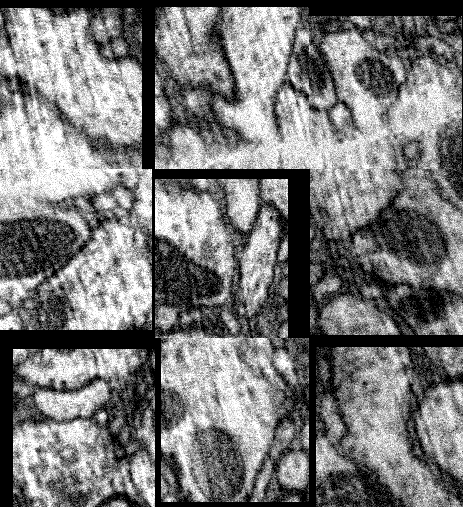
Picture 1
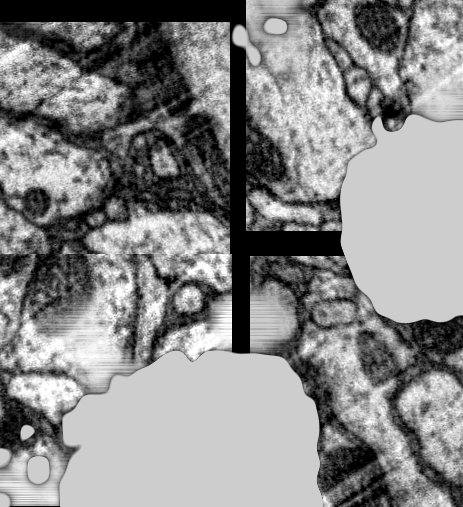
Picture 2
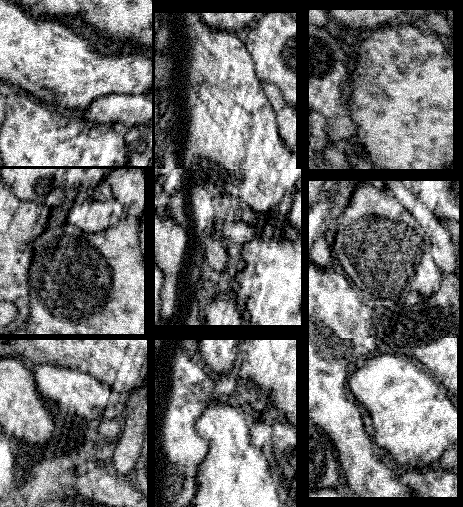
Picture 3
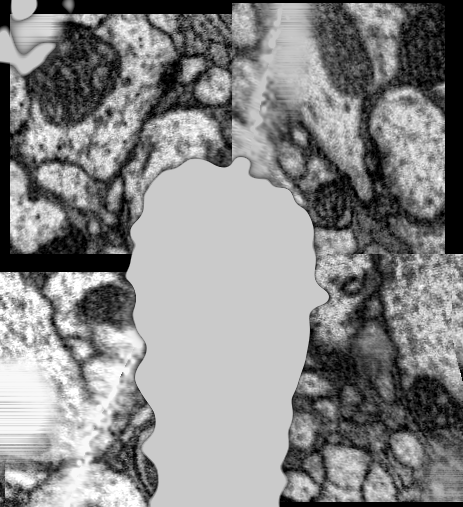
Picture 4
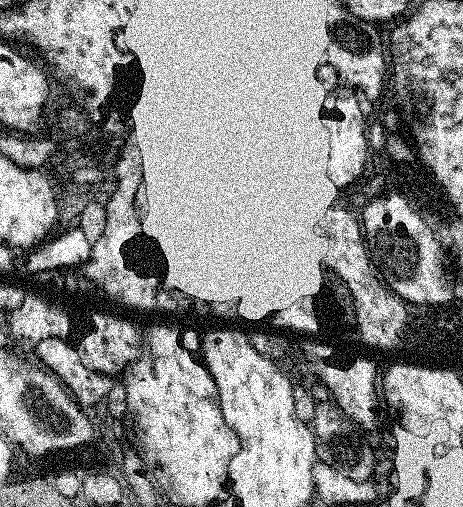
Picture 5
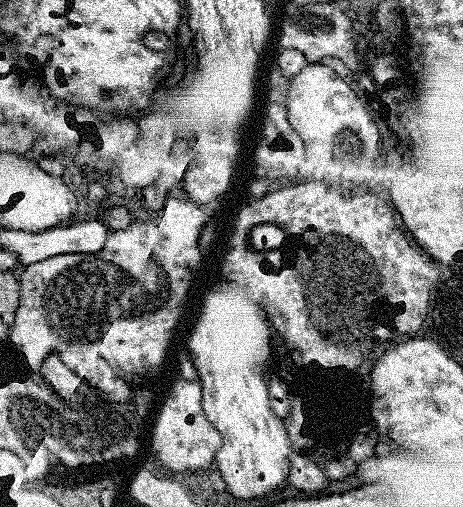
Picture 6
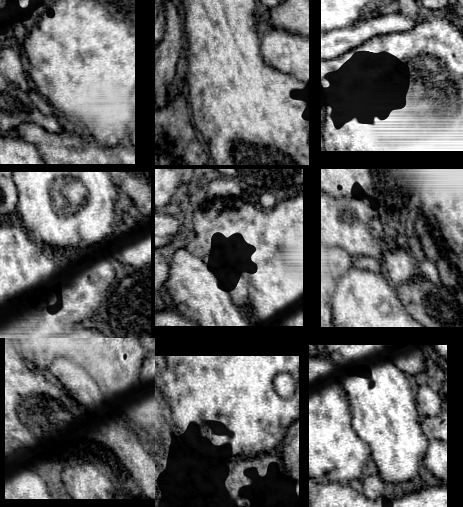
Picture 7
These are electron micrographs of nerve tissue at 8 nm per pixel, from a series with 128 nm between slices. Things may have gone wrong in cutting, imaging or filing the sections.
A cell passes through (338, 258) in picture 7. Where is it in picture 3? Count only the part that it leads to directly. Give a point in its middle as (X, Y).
(275, 96)

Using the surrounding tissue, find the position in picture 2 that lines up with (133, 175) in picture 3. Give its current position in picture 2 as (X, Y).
(120, 197)

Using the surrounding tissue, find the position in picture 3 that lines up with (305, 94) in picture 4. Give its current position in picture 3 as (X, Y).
(277, 372)

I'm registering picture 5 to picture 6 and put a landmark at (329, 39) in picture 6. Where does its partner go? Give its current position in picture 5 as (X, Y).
(357, 60)

